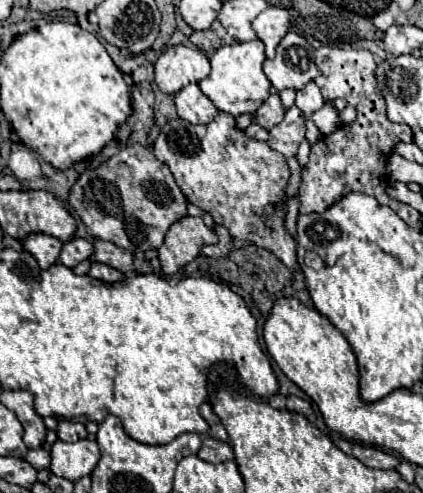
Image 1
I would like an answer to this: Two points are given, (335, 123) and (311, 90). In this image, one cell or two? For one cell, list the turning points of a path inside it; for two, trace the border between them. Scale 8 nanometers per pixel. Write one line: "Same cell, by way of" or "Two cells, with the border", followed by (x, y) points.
Two cells, with the border (311, 117), (317, 110), (320, 110), (325, 105), (326, 98)

